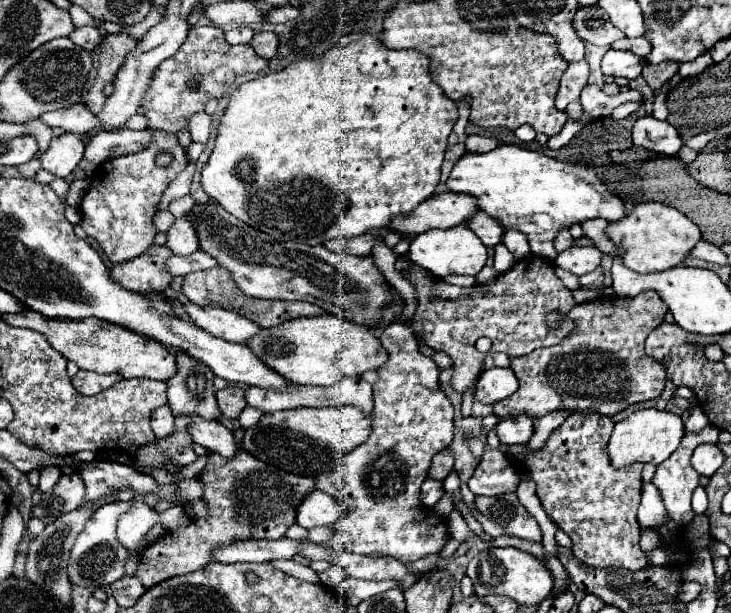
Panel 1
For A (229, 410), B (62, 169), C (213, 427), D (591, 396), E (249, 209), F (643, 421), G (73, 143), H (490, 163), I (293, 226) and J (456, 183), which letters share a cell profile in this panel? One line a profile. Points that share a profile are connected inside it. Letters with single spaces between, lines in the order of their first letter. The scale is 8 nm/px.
A
B G
C
D
E I
F
H J

